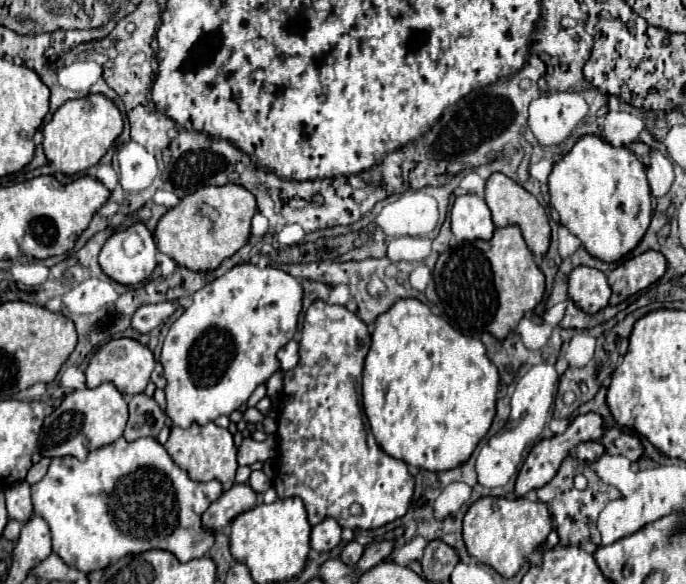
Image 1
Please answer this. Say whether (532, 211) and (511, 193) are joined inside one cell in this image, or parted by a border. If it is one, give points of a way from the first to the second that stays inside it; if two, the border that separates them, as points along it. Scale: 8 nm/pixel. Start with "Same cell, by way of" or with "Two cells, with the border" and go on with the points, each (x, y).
Same cell, by way of (519, 203)

